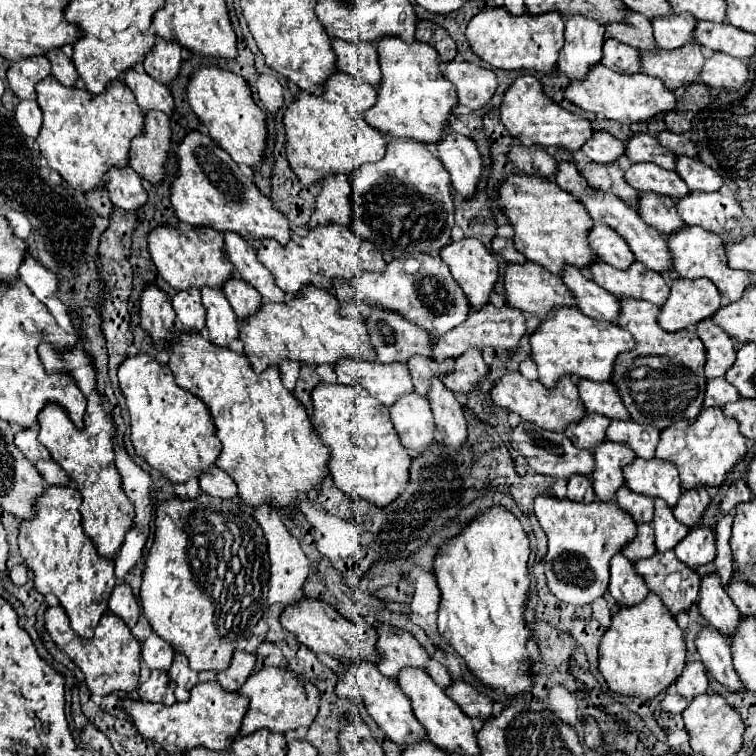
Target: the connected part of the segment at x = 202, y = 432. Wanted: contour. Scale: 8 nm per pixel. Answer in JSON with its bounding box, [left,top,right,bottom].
[117,353,221,483]

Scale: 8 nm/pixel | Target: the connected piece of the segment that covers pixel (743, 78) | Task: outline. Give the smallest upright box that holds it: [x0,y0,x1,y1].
[701,53,749,91]

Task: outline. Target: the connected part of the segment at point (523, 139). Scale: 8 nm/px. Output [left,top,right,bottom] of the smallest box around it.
[501,75,593,151]

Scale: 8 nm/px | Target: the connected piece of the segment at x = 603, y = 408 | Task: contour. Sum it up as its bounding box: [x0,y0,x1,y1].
[579,381,629,419]

